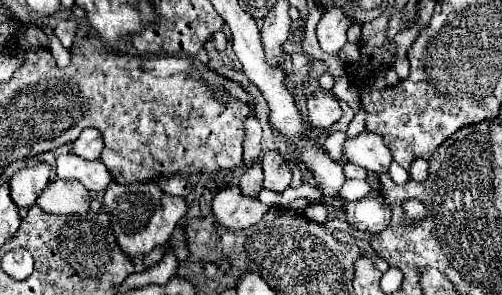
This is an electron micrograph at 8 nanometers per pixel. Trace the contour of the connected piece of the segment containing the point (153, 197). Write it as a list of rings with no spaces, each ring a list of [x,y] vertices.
[[[113,181],[105,191],[103,208],[109,211],[111,227],[114,235],[117,235],[117,243],[121,245],[121,249],[125,249],[125,253],[131,259],[137,257],[137,253],[145,255],[157,245],[165,243],[171,237],[177,223],[187,213],[185,199],[163,193],[155,181],[133,183],[133,185],[119,185]]]

